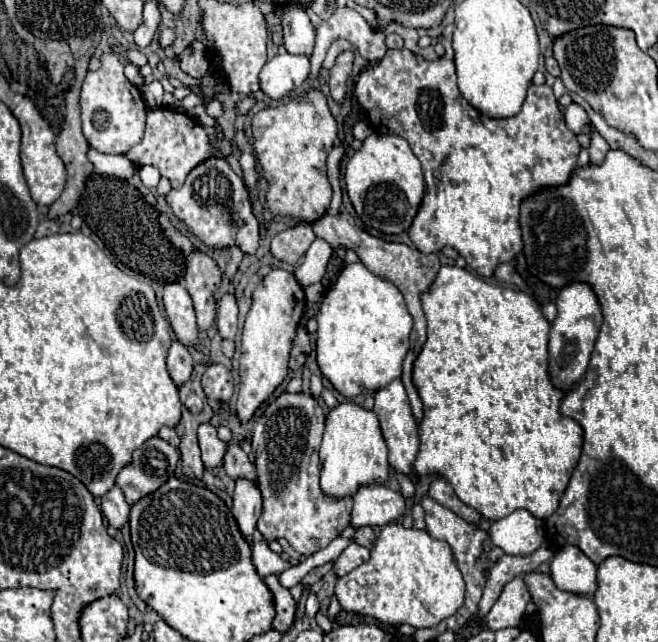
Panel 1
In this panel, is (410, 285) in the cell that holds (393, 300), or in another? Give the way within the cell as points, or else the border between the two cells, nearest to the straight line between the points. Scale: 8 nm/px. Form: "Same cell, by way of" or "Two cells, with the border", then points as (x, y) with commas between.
Two cells, with the border (368, 270), (393, 282), (398, 287), (398, 290), (402, 291), (408, 312), (410, 312), (411, 317), (414, 319), (414, 327), (410, 336)

